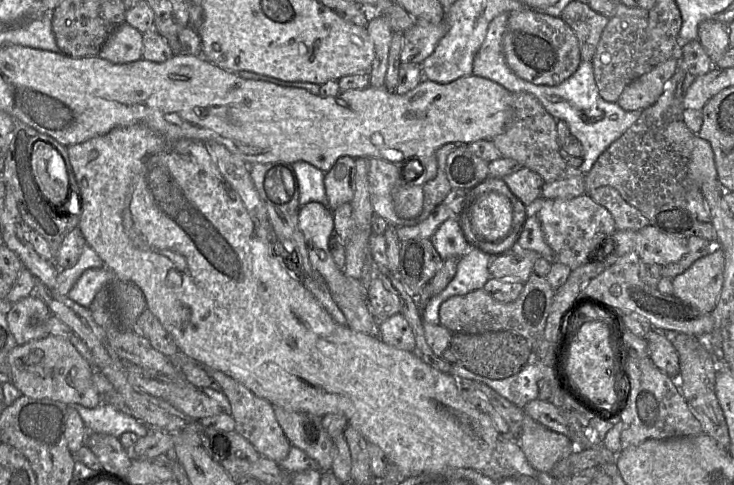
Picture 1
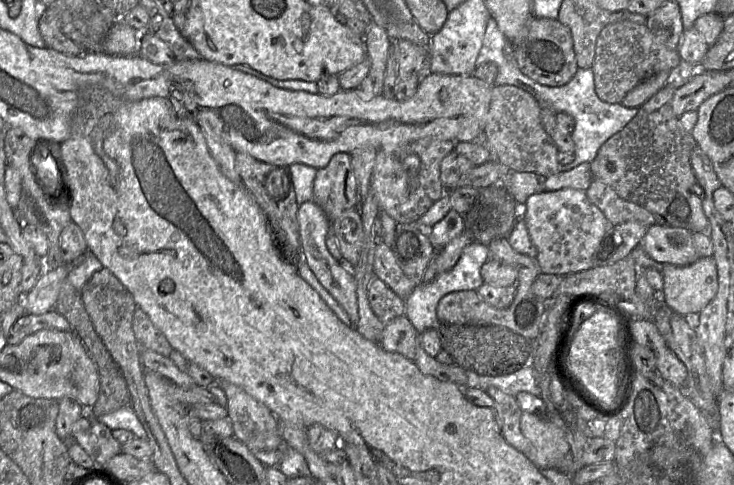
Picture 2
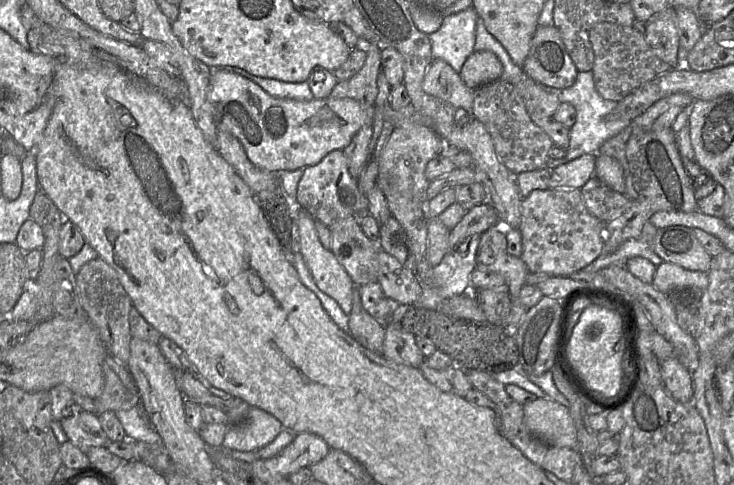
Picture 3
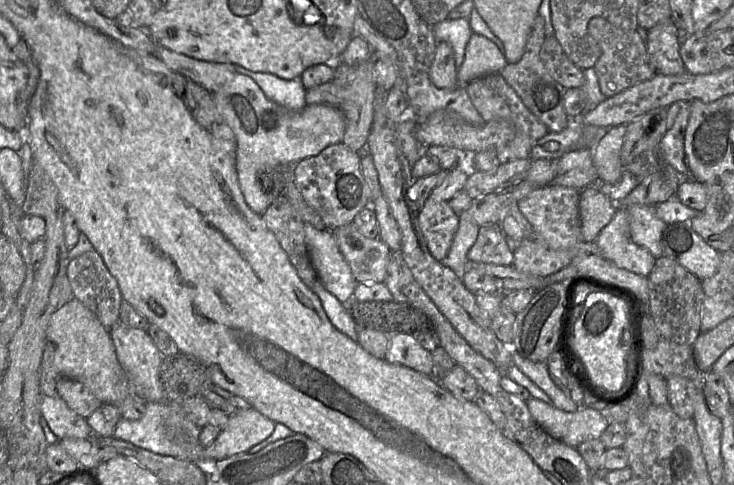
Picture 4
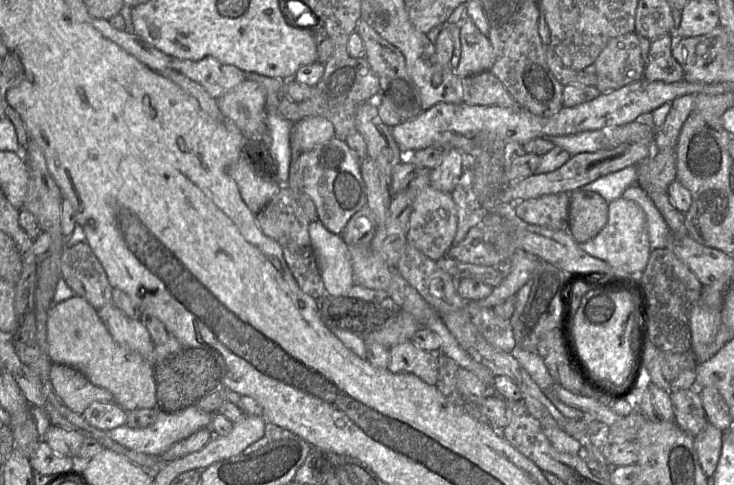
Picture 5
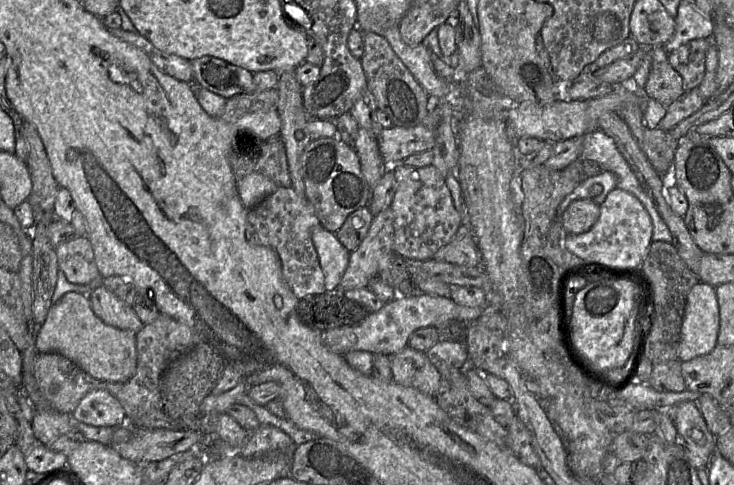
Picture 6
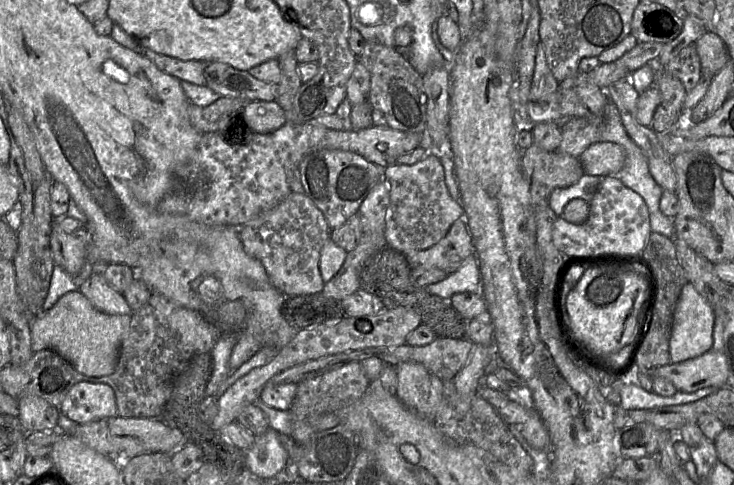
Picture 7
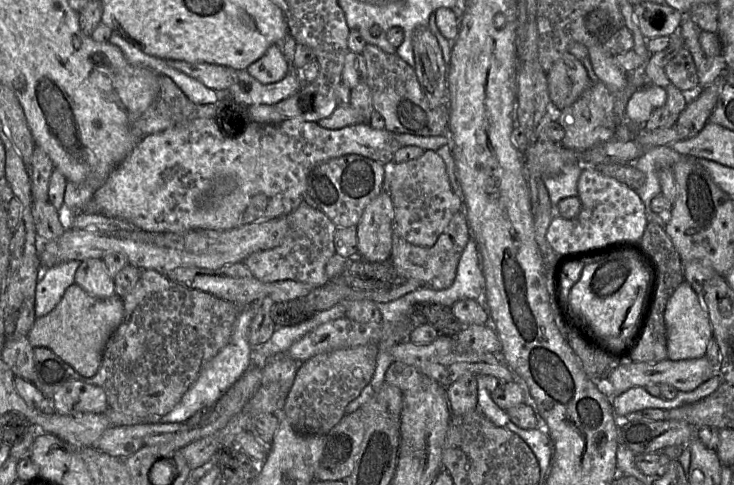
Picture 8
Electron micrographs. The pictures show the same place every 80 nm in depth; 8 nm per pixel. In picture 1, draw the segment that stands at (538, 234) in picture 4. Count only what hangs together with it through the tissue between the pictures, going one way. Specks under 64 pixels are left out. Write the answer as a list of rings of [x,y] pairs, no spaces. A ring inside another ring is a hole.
[[[587,193],[572,199],[545,199],[540,197],[527,206],[541,223],[544,237],[553,251],[556,262],[569,266],[572,271],[588,262],[601,243],[611,239],[616,226],[611,213],[596,203]]]

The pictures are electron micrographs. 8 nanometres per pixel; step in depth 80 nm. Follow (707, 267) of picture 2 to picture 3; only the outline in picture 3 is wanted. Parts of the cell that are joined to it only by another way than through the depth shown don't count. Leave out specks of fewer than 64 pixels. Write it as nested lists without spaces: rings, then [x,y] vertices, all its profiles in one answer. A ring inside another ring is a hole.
[[[662,262],[656,267],[653,286],[661,293],[691,293],[699,295],[709,284],[707,272],[686,270],[670,262]]]

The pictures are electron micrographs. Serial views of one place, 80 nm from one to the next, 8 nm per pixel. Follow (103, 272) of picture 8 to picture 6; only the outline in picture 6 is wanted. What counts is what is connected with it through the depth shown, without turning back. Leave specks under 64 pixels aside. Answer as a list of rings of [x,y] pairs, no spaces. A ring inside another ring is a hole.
[[[104,284],[91,289],[87,297],[93,312],[105,324],[123,330],[131,330],[135,334],[143,328],[144,324],[132,307],[120,300]]]

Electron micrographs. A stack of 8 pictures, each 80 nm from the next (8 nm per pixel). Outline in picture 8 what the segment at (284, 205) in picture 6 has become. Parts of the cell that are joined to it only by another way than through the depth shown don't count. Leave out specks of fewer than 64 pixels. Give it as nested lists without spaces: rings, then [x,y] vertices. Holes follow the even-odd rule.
[[[301,202],[285,217],[288,232],[283,241],[273,248],[250,254],[241,263],[244,263],[248,270],[262,282],[293,280],[314,288],[323,286],[330,280],[326,275],[325,267],[335,254],[333,236],[337,226],[320,209],[313,208],[305,202]]]

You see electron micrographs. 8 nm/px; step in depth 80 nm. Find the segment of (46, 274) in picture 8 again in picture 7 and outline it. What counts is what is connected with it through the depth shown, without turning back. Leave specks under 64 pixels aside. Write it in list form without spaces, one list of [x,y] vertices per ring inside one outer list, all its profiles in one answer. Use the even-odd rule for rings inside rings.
[[[86,262],[82,270],[77,275],[68,274],[61,266],[55,264],[53,268],[53,273],[51,277],[50,287],[46,299],[44,301],[42,311],[47,311],[51,309],[54,304],[67,292],[69,291],[79,291],[81,284],[87,280],[96,270],[102,271],[102,266],[104,263],[95,263],[92,265],[91,263]]]

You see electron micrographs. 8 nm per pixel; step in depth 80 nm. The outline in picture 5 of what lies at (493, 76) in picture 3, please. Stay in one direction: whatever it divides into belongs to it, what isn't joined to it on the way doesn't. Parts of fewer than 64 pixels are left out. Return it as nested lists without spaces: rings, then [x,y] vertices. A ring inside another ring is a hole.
[[[465,15],[460,27],[461,54],[455,70],[460,79],[489,71],[495,62],[493,47],[488,38]]]

